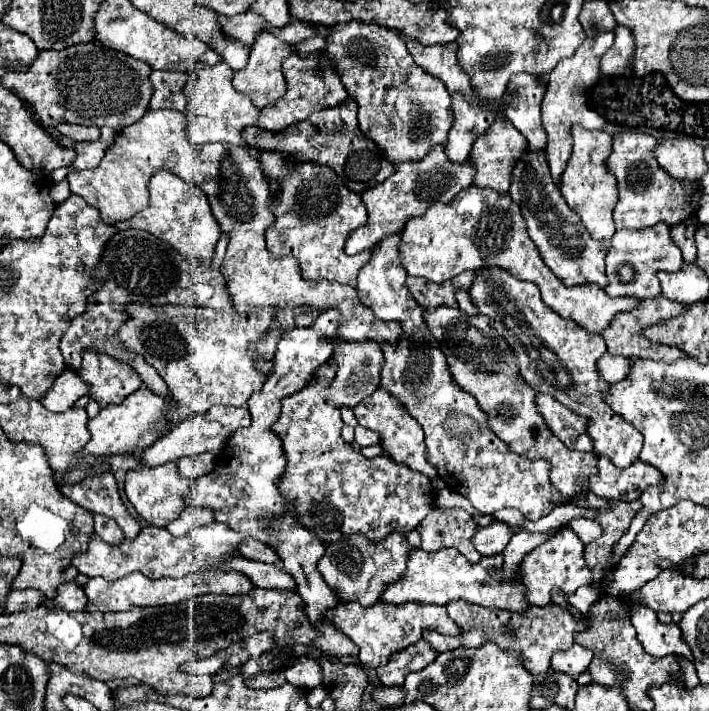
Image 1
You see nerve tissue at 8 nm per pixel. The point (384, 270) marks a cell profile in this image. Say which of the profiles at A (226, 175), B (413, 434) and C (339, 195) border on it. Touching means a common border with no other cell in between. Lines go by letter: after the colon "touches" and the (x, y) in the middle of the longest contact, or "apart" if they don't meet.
A: touches (380, 318)
B: touches (418, 425)
C: touches (362, 267)

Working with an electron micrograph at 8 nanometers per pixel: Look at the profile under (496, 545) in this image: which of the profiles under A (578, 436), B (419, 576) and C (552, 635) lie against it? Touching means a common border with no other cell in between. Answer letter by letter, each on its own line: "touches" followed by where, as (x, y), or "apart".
A: apart
B: touches (491, 556)
C: apart

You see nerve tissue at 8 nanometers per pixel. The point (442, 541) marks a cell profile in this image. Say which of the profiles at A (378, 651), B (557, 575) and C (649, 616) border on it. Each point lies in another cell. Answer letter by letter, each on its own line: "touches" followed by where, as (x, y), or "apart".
A: apart
B: apart
C: apart

